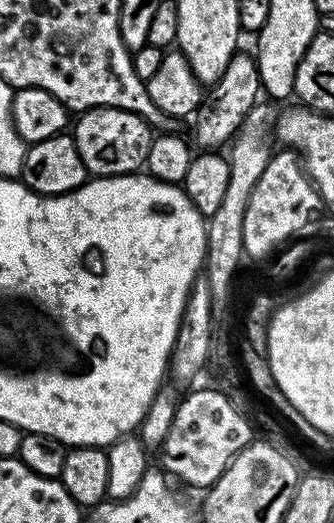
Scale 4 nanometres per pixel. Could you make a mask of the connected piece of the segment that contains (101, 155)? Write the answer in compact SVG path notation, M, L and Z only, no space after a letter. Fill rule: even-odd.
M85 109L77 117L80 118L74 121L76 150L93 178L122 177L145 168L154 130L137 113L125 109Z

